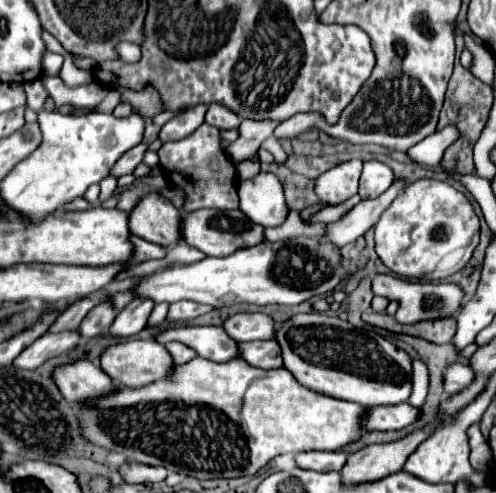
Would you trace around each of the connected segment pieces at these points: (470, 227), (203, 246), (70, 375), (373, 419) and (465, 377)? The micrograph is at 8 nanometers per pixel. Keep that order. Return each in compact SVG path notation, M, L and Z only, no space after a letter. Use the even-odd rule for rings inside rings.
M419 179L407 185L383 211L375 225L375 251L397 275L443 281L461 271L479 243L479 217L467 197L453 185L437 179Z
M199 209L183 215L183 241L211 257L225 257L237 249L253 247L263 241L263 227L251 223L241 211L221 211L221 209Z
M77 359L73 363L55 367L55 385L73 405L113 391L109 375L87 359Z
M399 403L395 407L367 407L367 431L393 431L411 425L419 409L407 403Z
M451 363L443 371L443 395L455 395L473 381L473 371L463 363Z

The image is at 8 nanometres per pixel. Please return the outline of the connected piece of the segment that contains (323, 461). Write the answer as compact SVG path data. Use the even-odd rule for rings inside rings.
M307 451L297 455L297 465L301 469L313 469L313 471L341 471L343 463L347 461L347 455L343 451L329 451L329 453L319 453L319 451Z

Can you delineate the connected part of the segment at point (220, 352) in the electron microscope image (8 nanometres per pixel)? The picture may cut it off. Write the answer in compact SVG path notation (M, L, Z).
M171 327L159 331L155 335L155 341L159 341L161 345L179 341L191 347L199 357L219 363L239 357L237 343L223 331L223 327Z

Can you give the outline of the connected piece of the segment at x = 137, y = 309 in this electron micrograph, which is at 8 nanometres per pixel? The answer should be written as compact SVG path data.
M135 299L135 303L131 303L131 307L127 307L127 311L119 311L119 315L113 321L109 331L119 337L137 335L147 325L147 319L149 319L153 307L155 307L155 303L147 303L147 299Z

